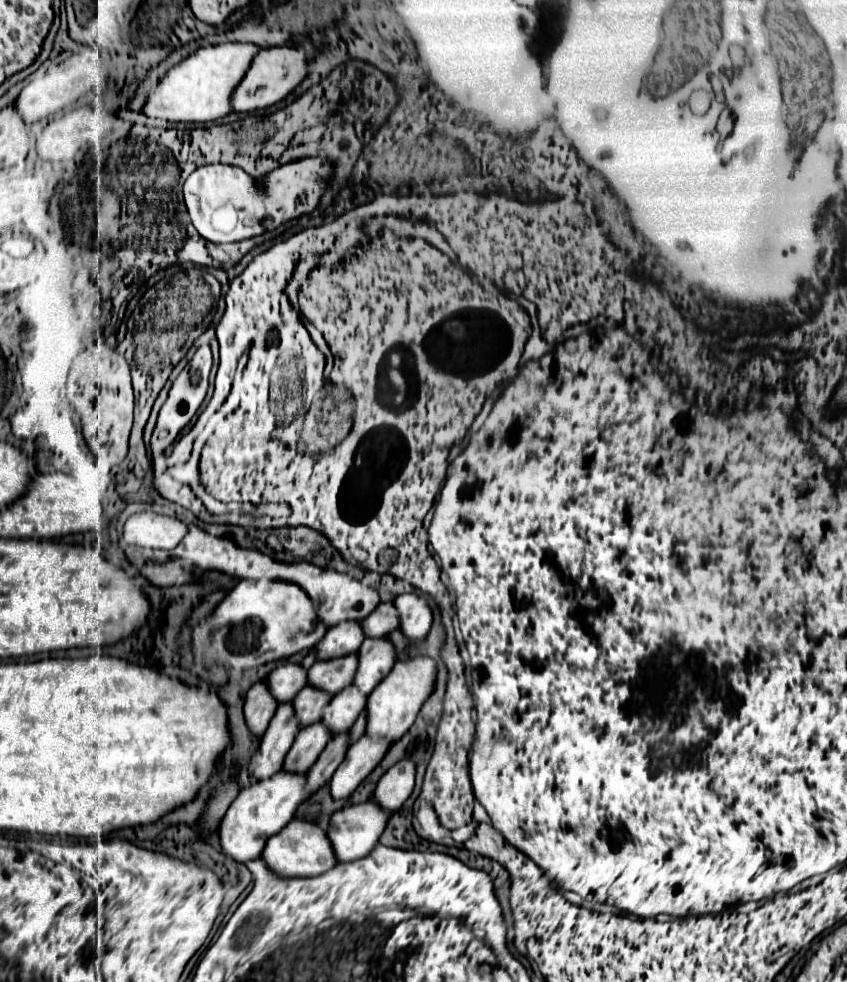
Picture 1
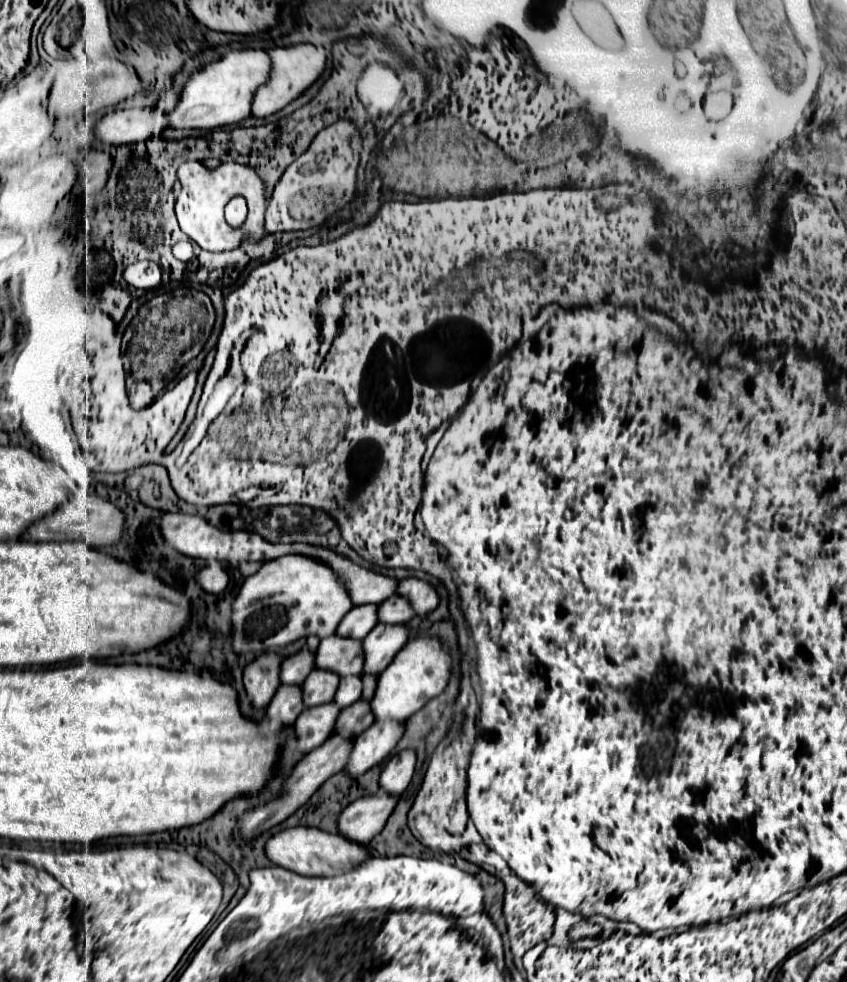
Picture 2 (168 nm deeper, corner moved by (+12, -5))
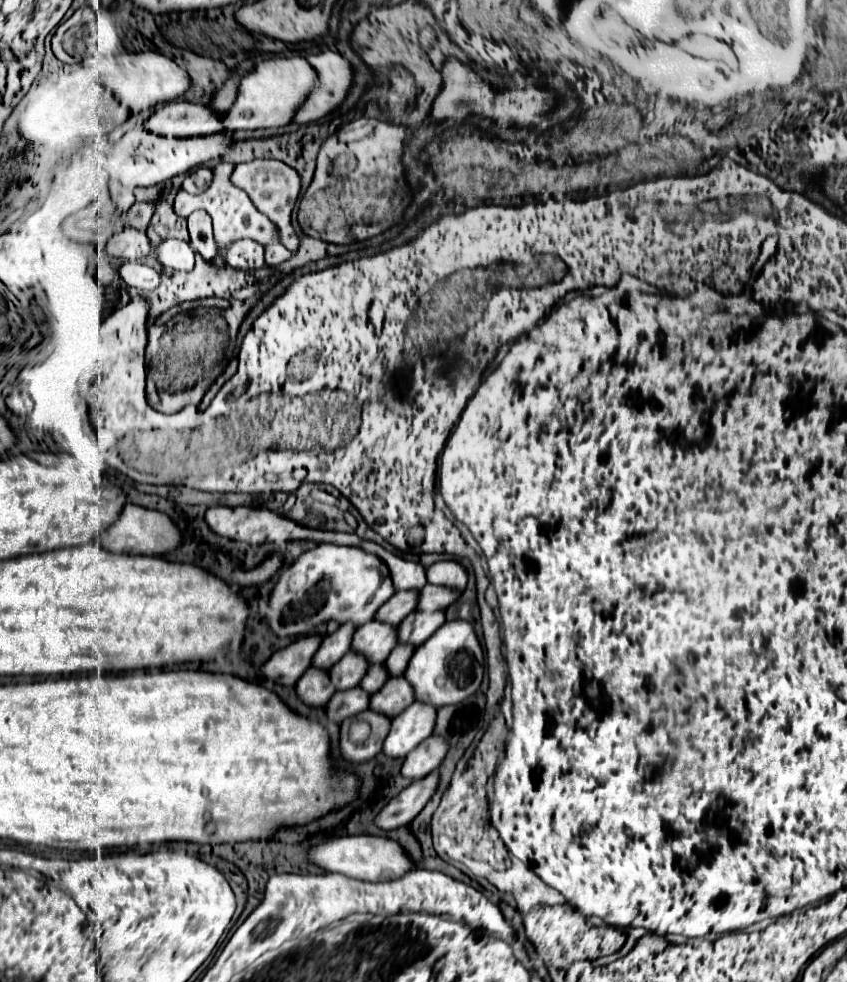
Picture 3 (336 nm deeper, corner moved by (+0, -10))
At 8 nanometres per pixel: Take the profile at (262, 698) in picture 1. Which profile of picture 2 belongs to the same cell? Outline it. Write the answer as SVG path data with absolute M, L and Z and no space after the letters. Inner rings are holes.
M267 652L257 656L243 670L243 684L255 708L263 708L271 702L275 690L279 688L279 670L283 656L275 652Z

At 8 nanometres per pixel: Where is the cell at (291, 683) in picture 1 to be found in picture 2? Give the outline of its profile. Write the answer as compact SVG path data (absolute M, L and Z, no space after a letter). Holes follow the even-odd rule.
M303 648L297 654L289 656L281 666L281 682L283 684L301 684L307 674L315 668L315 652Z

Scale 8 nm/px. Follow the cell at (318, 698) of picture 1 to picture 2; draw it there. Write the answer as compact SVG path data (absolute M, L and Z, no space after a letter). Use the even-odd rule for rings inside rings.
M315 668L307 680L303 682L303 692L305 692L305 702L309 706L319 706L325 702L331 702L335 696L335 690L339 686L339 676L331 670L319 670Z

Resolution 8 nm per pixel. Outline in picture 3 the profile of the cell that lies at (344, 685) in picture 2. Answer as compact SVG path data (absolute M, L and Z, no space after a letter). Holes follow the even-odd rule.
M371 665L365 673L365 677L361 679L359 687L363 691L367 691L369 695L373 695L375 691L379 691L387 681L387 673L385 673L385 667L383 665Z

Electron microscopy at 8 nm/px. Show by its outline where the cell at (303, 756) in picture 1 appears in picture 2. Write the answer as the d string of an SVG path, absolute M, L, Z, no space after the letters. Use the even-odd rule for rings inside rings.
M335 702L305 708L295 722L299 750L311 752L313 748L321 746L327 740L327 736L333 732L339 712L341 710L339 710L339 706L335 706Z

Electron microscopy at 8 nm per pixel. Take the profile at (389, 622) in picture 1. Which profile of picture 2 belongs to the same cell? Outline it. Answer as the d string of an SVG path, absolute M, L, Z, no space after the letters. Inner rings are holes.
M393 594L379 606L379 622L403 624L403 622L409 622L411 618L413 618L411 602L407 602L407 598L403 598L399 594Z

